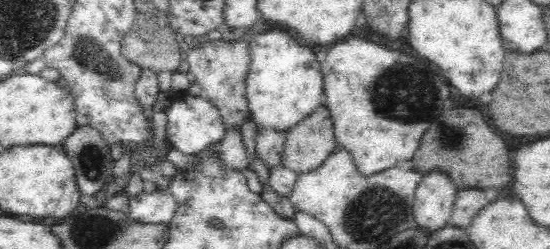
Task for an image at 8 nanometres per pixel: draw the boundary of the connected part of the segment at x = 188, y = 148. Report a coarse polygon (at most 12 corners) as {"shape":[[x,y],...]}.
{"shape":[[182,93],[166,113],[166,137],[187,155],[225,135],[207,99]]}

